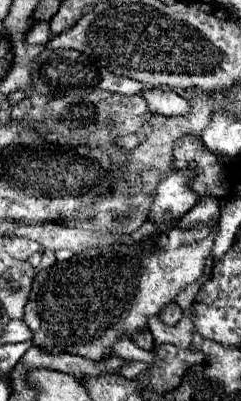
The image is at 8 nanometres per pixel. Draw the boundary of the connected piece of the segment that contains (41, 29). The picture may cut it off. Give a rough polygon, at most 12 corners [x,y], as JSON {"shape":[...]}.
{"shape":[[34,22],[26,34],[30,44],[50,40],[48,22]]}

